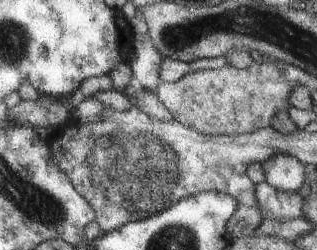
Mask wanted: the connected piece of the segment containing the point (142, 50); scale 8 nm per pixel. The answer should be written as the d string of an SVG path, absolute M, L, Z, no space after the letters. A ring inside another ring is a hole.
M147 36L141 42L135 42L135 58L131 60L133 78L145 90L159 90L161 88L161 70L165 64L165 54L161 54L159 46Z

